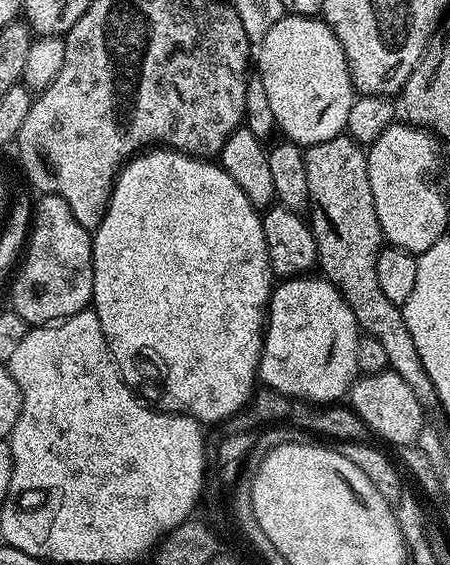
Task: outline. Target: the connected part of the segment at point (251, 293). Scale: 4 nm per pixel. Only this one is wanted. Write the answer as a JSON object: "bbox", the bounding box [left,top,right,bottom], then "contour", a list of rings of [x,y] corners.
{"bbox":[91,147,275,423],"contour":[[[150,147],[137,156],[130,158],[129,161],[122,166],[120,173],[117,174],[117,182],[113,185],[113,195],[109,200],[109,210],[105,213],[105,219],[101,226],[92,234],[93,239],[93,300],[91,308],[94,313],[99,315],[99,323],[103,327],[103,335],[109,344],[109,350],[113,356],[113,362],[117,365],[117,370],[121,373],[121,377],[129,388],[136,391],[150,406],[156,407],[158,410],[167,413],[183,413],[187,417],[194,417],[197,421],[208,423],[220,423],[234,417],[236,413],[242,412],[245,406],[249,404],[254,392],[255,386],[259,381],[259,370],[261,367],[261,348],[265,346],[265,318],[269,308],[269,295],[275,288],[275,274],[269,268],[269,256],[267,255],[267,243],[263,239],[263,223],[261,222],[262,214],[253,206],[251,199],[247,199],[247,195],[243,195],[239,183],[235,183],[235,179],[231,179],[231,175],[227,175],[227,171],[222,169],[220,164],[214,163],[209,159],[199,157],[191,157],[188,153],[181,153],[177,149],[168,147]]]}

